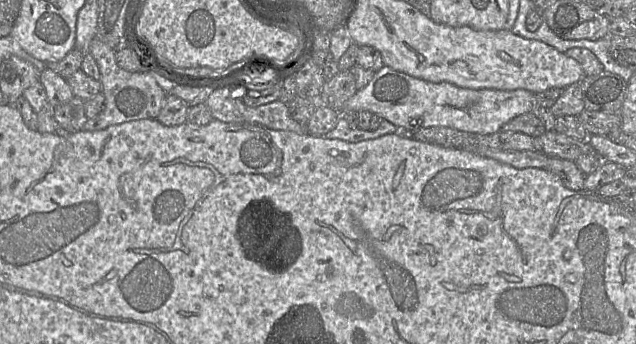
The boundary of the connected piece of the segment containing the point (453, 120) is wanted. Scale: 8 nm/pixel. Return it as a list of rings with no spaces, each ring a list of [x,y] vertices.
[[[386,65],[376,71],[371,81],[362,89],[358,90],[345,103],[343,110],[337,110],[341,115],[346,113],[358,113],[370,111],[394,125],[399,132],[408,132],[412,128],[448,127],[460,131],[491,135],[517,116],[529,113],[535,109],[535,95],[525,89],[517,90],[494,90],[494,89],[469,89],[459,87],[449,82],[433,82],[417,78],[403,72],[396,71]]]

